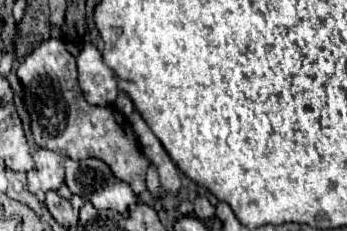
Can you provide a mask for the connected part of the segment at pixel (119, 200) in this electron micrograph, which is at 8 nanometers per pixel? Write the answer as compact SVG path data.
M66 159L64 169L68 189L74 195L94 203L98 209L114 209L122 215L128 215L128 207L138 201L138 195L130 189L130 185L116 179L102 159Z

